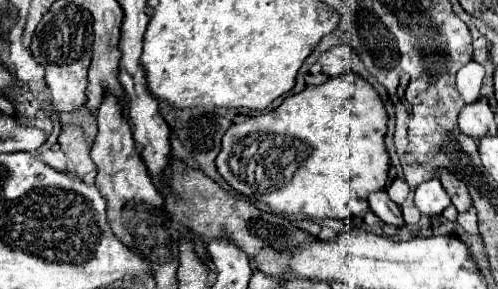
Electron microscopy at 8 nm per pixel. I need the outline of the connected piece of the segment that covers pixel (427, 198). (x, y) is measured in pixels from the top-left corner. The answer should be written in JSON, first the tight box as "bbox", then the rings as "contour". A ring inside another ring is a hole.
{"bbox":[415,178,451,216],"contour":[[[433,178],[429,182],[423,182],[421,186],[417,186],[415,190],[415,206],[427,214],[427,216],[437,216],[441,214],[447,206],[451,204],[449,194],[445,192],[445,188],[441,186],[439,178]]]}

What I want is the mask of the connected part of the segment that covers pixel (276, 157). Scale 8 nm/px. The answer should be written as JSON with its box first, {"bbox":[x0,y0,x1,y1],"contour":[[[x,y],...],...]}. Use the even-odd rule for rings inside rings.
{"bbox":[217,72,405,228],"contour":[[[345,72],[343,76],[335,76],[335,78],[329,78],[325,84],[319,84],[319,86],[307,86],[303,92],[299,94],[293,94],[293,96],[287,96],[279,108],[267,112],[267,114],[259,114],[259,116],[251,116],[247,118],[245,122],[241,124],[233,124],[225,136],[223,136],[223,148],[217,156],[217,170],[219,174],[227,180],[227,184],[231,188],[235,188],[237,192],[249,196],[249,198],[255,198],[263,204],[267,204],[275,214],[299,214],[305,216],[305,218],[311,218],[311,220],[317,220],[317,218],[347,218],[353,214],[353,210],[359,210],[359,202],[365,202],[367,196],[369,196],[369,206],[371,210],[385,222],[385,224],[391,224],[391,226],[397,226],[401,228],[405,222],[403,222],[403,216],[401,216],[401,208],[387,196],[387,192],[383,190],[385,188],[385,182],[387,182],[387,172],[389,172],[389,154],[387,154],[387,148],[385,148],[385,132],[387,132],[387,112],[385,112],[385,106],[381,102],[381,96],[375,92],[375,88],[363,80],[359,74],[355,72]]]}

